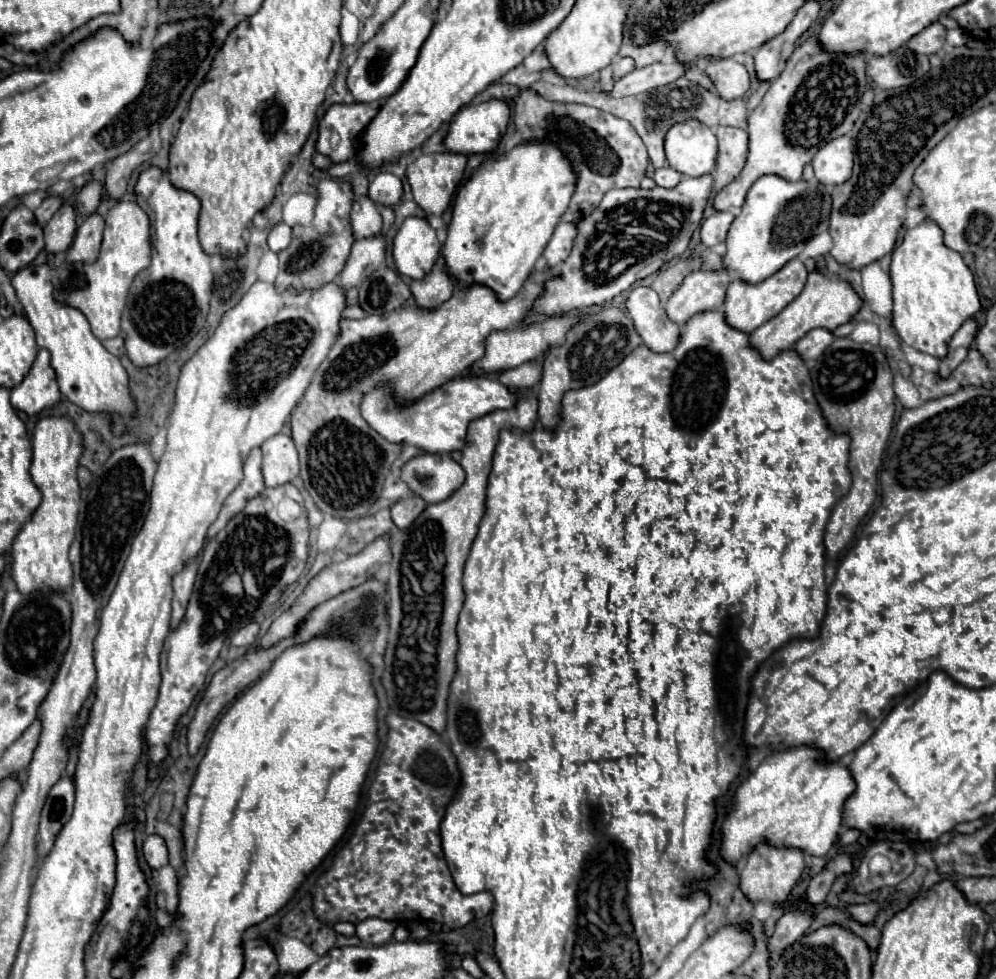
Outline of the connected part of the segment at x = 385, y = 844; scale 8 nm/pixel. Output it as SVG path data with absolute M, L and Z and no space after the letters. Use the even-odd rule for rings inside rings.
M394 713L386 717L388 723L387 741L378 759L376 779L368 791L368 803L362 819L358 821L350 839L334 855L332 867L326 869L318 881L312 899L312 909L322 923L330 927L334 921L358 923L368 917L382 917L390 921L436 921L448 929L460 929L474 919L488 915L494 907L494 897L488 891L462 895L448 871L440 845L440 823L444 817L444 807L454 799L456 791L462 785L462 775L456 763L456 757L450 749L450 743L444 741L442 733L422 725L414 719L402 719Z

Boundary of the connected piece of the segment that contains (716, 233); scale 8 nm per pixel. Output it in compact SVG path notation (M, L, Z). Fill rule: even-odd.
M716 211L708 219L704 219L702 229L700 229L702 243L706 247L714 247L714 245L722 243L726 239L726 233L728 233L732 221L734 221L734 215L728 211Z

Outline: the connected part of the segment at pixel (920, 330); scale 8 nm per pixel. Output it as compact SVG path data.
M922 221L904 233L902 243L892 251L892 321L904 345L942 359L952 335L960 325L980 311L974 275L962 255L944 245L944 233L934 221Z

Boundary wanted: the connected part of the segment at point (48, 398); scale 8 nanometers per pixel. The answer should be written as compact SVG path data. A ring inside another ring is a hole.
M46 349L38 351L38 357L22 383L10 389L10 401L16 409L28 415L36 415L60 401L56 373L50 365L50 353L46 353Z

